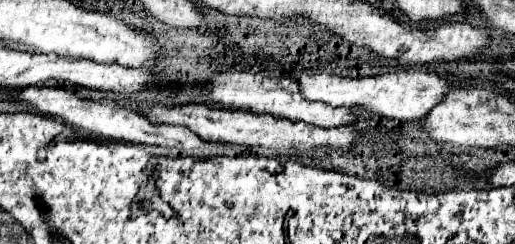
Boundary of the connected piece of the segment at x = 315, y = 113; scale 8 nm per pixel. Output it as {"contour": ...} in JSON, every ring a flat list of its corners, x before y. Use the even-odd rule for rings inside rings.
{"contour":[[224,72,216,74,212,82,208,82,208,88,202,86,212,94,212,98,220,104,224,104,230,110,248,110,248,112,268,112,276,118,286,118,292,122,306,122,314,124,318,128,336,128,342,124,354,124,356,114,346,108,332,108,322,102,310,102,304,98,304,94,298,90,298,82,290,78,268,78,262,74,250,74,250,72]]}

